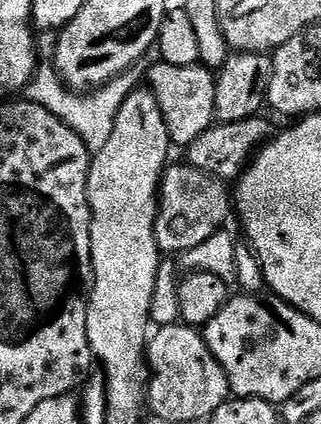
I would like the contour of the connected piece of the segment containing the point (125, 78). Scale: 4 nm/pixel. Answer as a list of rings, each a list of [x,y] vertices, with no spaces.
[[[149,57],[140,58],[126,72],[108,81],[106,85],[89,92],[69,90],[55,69],[40,64],[37,65],[32,81],[25,87],[24,94],[29,101],[41,104],[48,112],[53,112],[54,116],[63,120],[74,132],[78,132],[89,153],[93,154],[100,151],[110,140],[110,135],[114,132],[114,124],[117,123],[119,109],[125,103],[126,97],[139,89],[143,78],[145,81],[151,71],[151,63]]]

